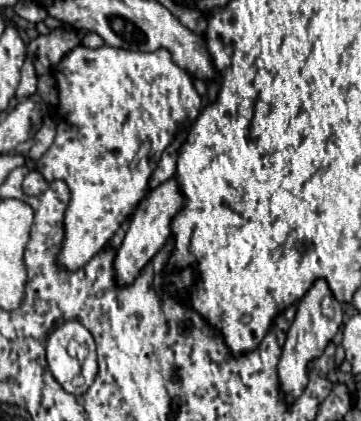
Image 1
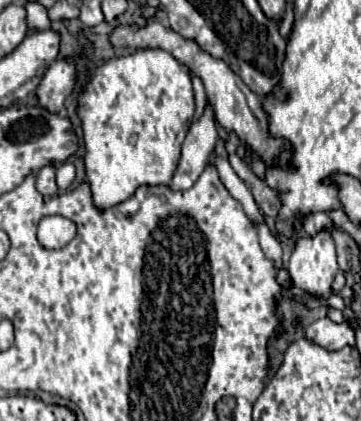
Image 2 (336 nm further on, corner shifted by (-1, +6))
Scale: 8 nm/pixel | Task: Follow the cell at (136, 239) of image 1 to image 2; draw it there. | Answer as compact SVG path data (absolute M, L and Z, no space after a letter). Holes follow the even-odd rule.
M207 104L203 116L191 124L189 134L183 142L181 158L169 184L171 190L189 190L195 184L195 180L207 166L209 156L213 154L215 140L217 140L215 114L213 108Z

